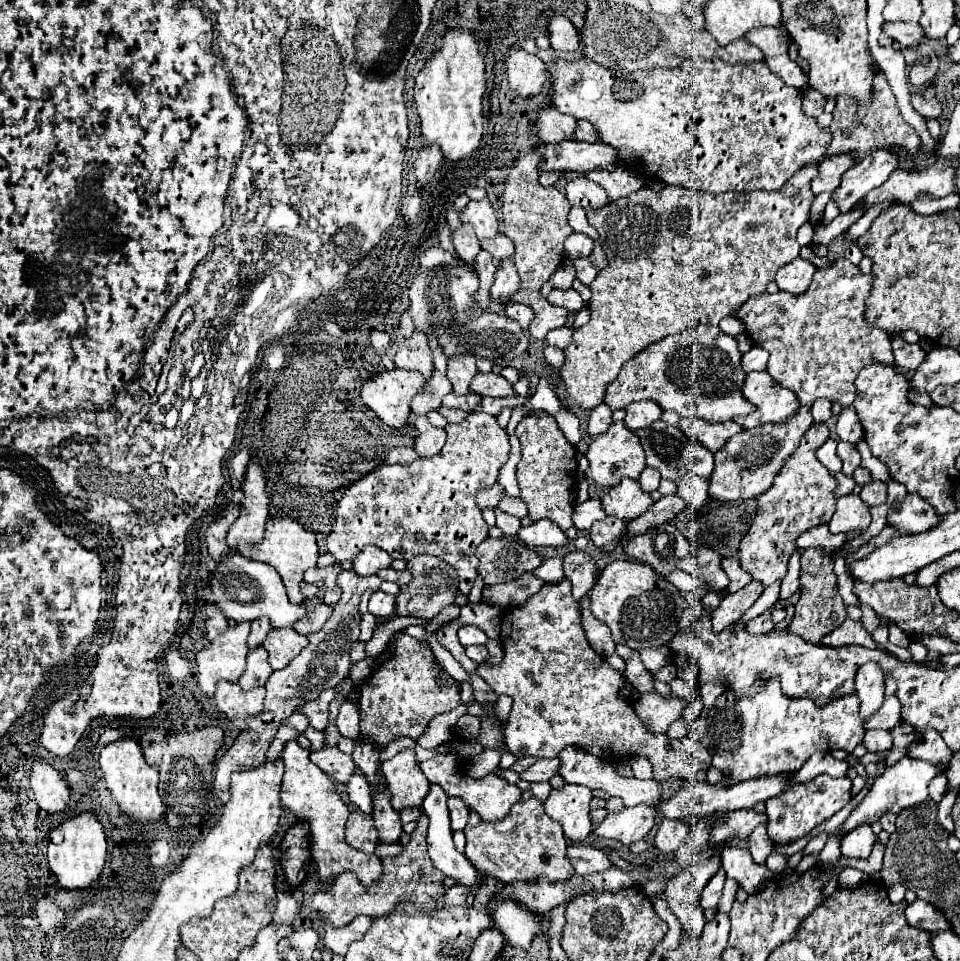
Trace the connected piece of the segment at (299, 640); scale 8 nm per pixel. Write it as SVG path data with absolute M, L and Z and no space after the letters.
M292 627L272 629L262 643L262 647L270 655L268 661L272 669L286 667L286 663L290 663L306 645L308 645L308 637L296 633Z

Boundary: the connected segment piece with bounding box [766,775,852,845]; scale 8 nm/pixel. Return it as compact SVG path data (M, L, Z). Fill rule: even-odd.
M818 775L812 781L804 783L804 795L796 801L796 803L782 803L772 801L770 805L766 805L766 815L768 815L768 837L770 841L774 841L776 845L784 845L784 843L792 843L798 841L802 837L806 837L814 827L818 827L820 823L824 823L828 817L832 817L836 811L840 811L852 797L852 779L850 777L830 777L830 775Z

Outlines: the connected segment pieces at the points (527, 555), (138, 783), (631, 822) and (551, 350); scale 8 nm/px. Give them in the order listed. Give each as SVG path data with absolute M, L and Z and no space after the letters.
M486 537L476 549L476 557L480 561L478 573L484 577L486 585L516 579L524 571L532 571L540 565L540 557L512 537Z
M120 739L108 743L100 749L102 757L102 773L106 781L106 789L112 793L114 801L120 807L120 813L126 815L134 823L156 823L164 815L164 803L158 795L158 767L148 765L144 761L142 749L134 739Z
M636 805L636 807L624 807L618 813L606 815L598 825L594 825L594 835L622 841L624 845L638 843L654 825L654 807Z
M550 346L546 347L544 350L544 358L546 364L556 370L560 369L565 359L563 351Z

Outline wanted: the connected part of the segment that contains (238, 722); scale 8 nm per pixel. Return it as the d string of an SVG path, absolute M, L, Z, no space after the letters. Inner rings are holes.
M230 681L218 683L218 689L214 693L218 709L226 713L226 717L240 731L248 731L246 719L252 715L258 715L264 709L264 697L266 697L264 687L258 687L254 691L242 691L236 683L230 683Z

